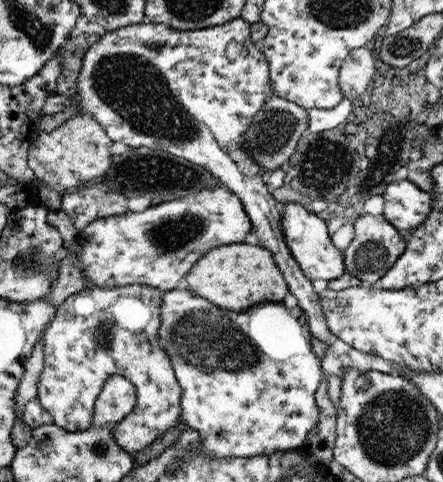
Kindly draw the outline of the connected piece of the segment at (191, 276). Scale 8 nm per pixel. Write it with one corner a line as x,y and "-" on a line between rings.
245,242
224,245
222,248
218,247
206,252
196,261
192,272
186,273
185,279
188,283
187,290
210,303
214,302
214,305
220,308
236,313
254,311
255,307
261,303
283,303
285,295
289,292
283,274
277,268
273,254
260,245
250,245

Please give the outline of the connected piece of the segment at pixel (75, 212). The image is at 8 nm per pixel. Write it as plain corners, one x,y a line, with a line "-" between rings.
91,184
86,188
67,188
61,196
60,210
64,211
78,231
94,220
120,216
128,212
126,196
110,192
105,184

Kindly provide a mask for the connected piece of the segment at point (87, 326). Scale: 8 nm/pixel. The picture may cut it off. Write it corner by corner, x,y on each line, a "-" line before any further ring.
138,284
120,288
88,289
72,294
58,306
56,315
44,332
44,366
38,381
36,401
53,418
53,423
68,432
82,432
93,426
96,400
104,383
112,375
127,378
137,392
134,410
111,430
118,446
135,456
152,444
168,428
176,427
181,420
181,388
175,377
170,357
158,342
161,325
160,301
165,292

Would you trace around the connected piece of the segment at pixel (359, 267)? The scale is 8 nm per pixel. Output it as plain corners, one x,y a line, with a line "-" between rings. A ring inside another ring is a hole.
360,212
351,221
354,227
354,238
352,242
342,251
344,259
344,269
346,273
360,279
364,284
374,283
393,267
402,251
406,248
406,241
402,232
396,230
386,217
382,215
372,216
371,214

